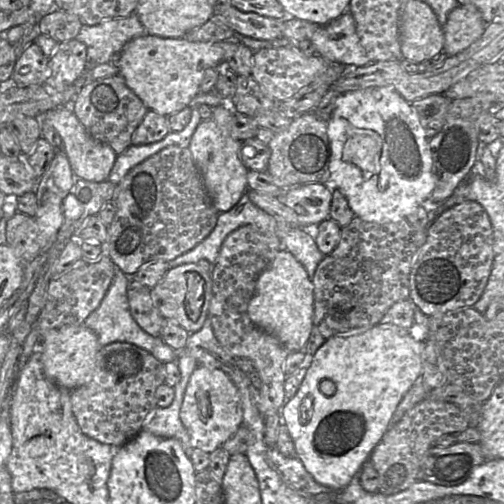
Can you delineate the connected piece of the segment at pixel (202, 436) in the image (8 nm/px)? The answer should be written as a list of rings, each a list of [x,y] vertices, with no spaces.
[[[199,365],[190,376],[180,408],[192,447],[208,453],[221,447],[242,424],[242,415],[239,390],[229,376],[221,369]]]

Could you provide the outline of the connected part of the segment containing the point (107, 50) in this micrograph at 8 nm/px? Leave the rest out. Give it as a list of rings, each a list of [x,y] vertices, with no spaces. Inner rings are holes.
[[[136,13],[127,17],[103,21],[97,25],[83,25],[76,39],[87,47],[87,70],[92,70],[99,64],[109,63],[114,54],[120,53],[123,47],[132,39],[147,34]]]

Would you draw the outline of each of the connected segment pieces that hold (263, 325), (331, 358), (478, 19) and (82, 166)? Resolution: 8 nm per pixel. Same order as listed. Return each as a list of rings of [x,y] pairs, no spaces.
[[[280,250],[258,276],[248,315],[258,328],[272,334],[289,352],[301,351],[313,328],[314,287],[305,267],[288,250]]]
[[[383,323],[361,334],[333,336],[316,350],[297,392],[285,400],[280,416],[280,423],[287,426],[293,440],[296,457],[316,482],[332,489],[342,489],[361,470],[390,427],[398,404],[422,374],[422,350],[423,342],[414,340],[409,331]]]
[[[472,4],[458,5],[448,14],[443,26],[443,53],[454,56],[467,49],[484,33],[486,22]]]
[[[71,105],[58,106],[55,109],[48,110],[41,117],[41,121],[50,123],[60,134],[63,140],[63,149],[77,179],[91,182],[108,180],[118,155],[109,145],[95,139],[87,132],[71,109]]]

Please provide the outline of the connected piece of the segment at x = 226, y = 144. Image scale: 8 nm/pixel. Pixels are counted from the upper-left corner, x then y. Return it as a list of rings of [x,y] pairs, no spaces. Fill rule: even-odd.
[[[222,105],[212,107],[212,115],[202,120],[194,131],[188,146],[201,175],[203,185],[219,212],[226,212],[235,206],[248,190],[248,169],[240,160],[240,143],[230,135],[232,113]]]

